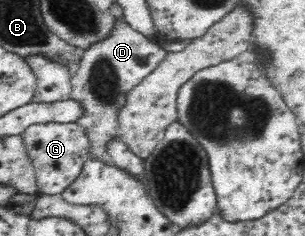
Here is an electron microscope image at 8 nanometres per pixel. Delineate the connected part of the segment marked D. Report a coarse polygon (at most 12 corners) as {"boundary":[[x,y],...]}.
{"boundary":[[122,19],[80,51],[76,123],[104,159],[126,91],[166,53]]}

